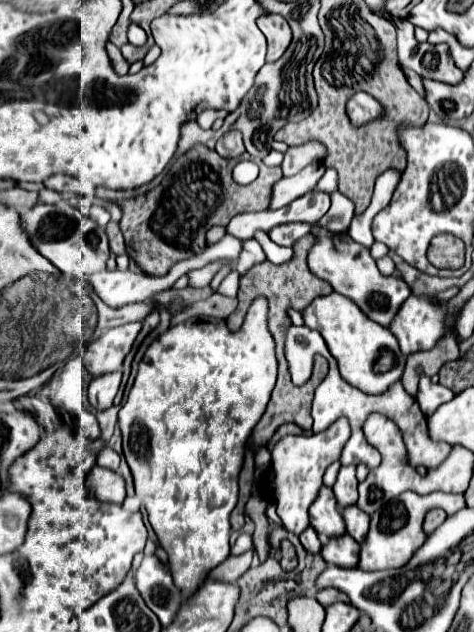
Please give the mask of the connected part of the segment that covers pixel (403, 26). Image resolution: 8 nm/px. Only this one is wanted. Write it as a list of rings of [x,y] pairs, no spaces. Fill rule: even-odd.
[[[389,17],[397,27],[399,43],[399,63],[403,69],[413,69],[423,79],[433,79],[433,71],[443,71],[443,43],[419,43],[413,33],[409,33],[409,21]]]

